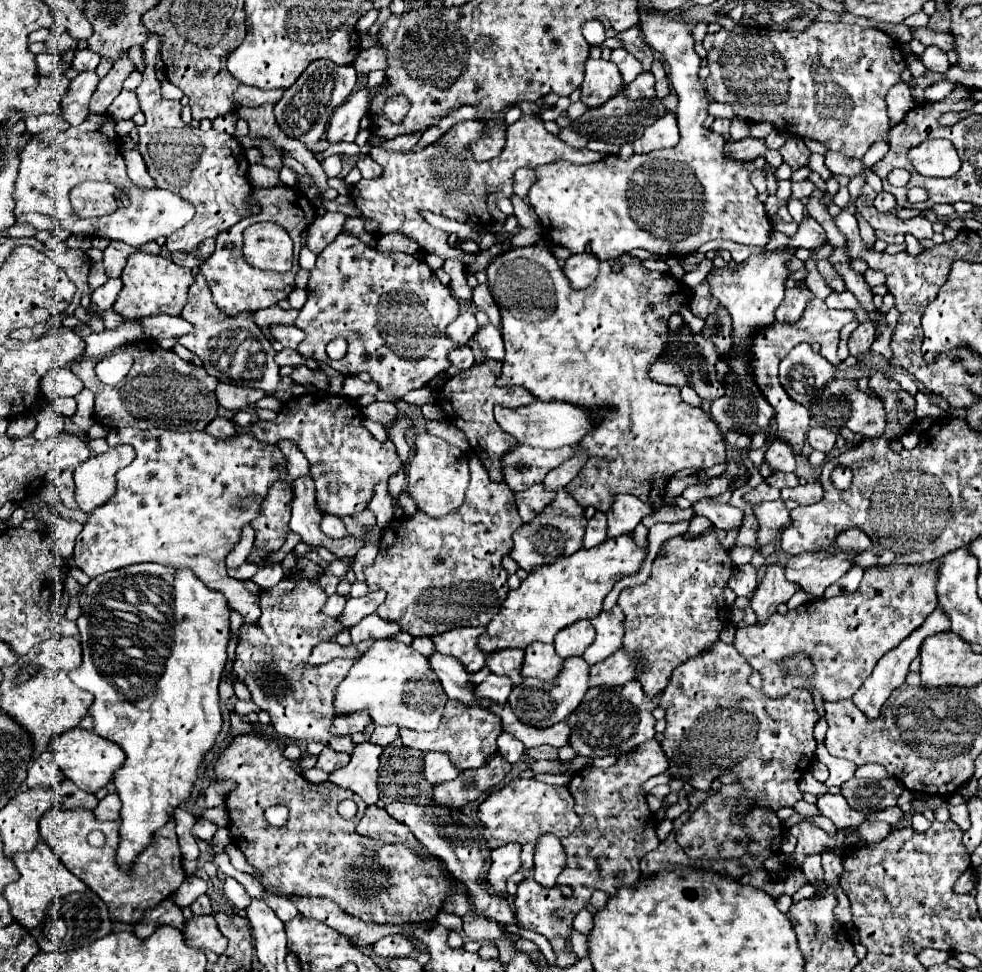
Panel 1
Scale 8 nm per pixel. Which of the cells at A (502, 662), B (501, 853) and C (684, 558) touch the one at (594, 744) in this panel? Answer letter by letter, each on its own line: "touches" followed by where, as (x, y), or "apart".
A: apart
B: apart
C: touches (644, 692)

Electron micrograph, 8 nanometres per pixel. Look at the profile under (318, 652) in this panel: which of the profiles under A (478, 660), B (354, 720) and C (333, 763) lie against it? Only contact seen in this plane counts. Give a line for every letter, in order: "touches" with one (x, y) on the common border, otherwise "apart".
A: apart
B: apart
C: apart

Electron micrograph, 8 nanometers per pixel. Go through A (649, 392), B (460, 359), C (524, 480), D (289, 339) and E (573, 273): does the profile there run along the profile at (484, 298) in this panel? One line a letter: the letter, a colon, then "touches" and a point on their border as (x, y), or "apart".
A: touches (496, 304)
B: apart
C: apart
D: apart
E: apart

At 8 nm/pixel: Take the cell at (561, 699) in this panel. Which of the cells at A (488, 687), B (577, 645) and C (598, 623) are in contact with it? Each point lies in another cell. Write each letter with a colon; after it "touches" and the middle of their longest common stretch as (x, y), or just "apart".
A: touches (509, 695)
B: touches (573, 656)
C: touches (585, 661)

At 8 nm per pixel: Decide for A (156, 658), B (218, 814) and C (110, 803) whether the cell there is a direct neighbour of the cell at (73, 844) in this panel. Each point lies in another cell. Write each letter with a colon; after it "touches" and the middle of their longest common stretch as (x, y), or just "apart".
A: touches (140, 852)
B: apart
C: touches (103, 820)

